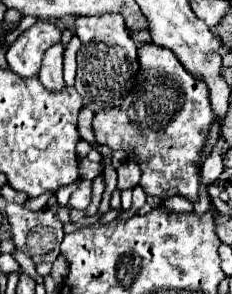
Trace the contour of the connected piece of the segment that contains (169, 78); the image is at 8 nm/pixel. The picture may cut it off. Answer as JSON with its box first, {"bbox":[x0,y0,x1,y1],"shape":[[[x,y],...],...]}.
{"bbox":[92,44,214,202],"shape":[[[156,44],[142,46],[138,48],[138,60],[140,60],[140,72],[136,76],[136,86],[130,92],[130,96],[126,96],[118,108],[108,112],[98,112],[94,116],[92,126],[96,132],[96,140],[108,144],[112,150],[124,148],[124,150],[134,150],[138,154],[142,168],[140,186],[148,196],[160,196],[162,200],[170,196],[184,196],[190,202],[198,202],[198,188],[204,186],[200,180],[202,148],[206,146],[210,124],[214,124],[214,112],[210,108],[208,88],[204,82],[186,74],[182,62],[168,48]]]}

